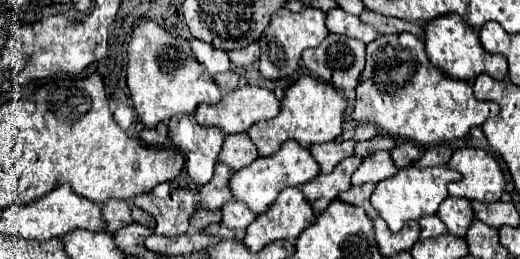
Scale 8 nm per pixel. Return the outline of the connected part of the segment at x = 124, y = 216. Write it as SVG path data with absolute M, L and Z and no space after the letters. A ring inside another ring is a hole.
M110 200L108 204L104 204L102 216L106 222L106 234L110 234L110 236L114 236L116 230L120 230L132 222L130 206L124 200Z

